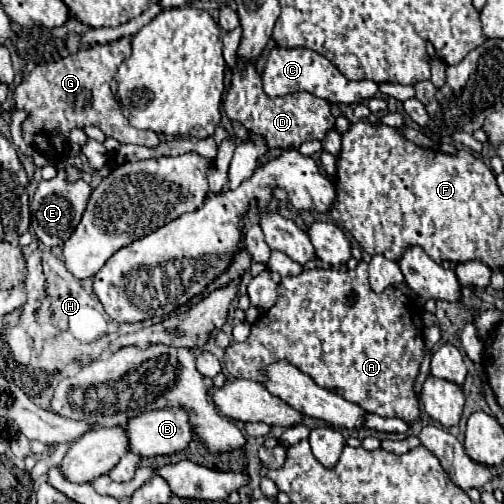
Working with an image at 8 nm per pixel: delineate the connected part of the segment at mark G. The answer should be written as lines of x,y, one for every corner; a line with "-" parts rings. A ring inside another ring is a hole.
111,41
105,45
91,45
79,49
75,55
61,59
57,63
39,65
23,79
21,85
15,87
15,107
29,111
29,117
23,121
23,139
43,155
59,161
67,155
63,137
75,129
85,125
99,127
107,137
119,143
133,143
145,147
157,147
159,135
153,131
139,131
131,127
125,119
121,105
111,93
111,81
117,73
119,63
123,61
123,53
119,51
119,41

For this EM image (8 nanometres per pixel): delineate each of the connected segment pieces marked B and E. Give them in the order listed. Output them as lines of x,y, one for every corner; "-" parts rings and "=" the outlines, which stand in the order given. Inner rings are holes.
165,407
147,411
145,415
137,415
137,419
131,419
127,425
129,435
129,449
133,453
139,453
143,457
155,457
155,455
173,455
183,449
195,439
195,427
189,421
189,413
177,407
=
59,173
51,181
39,183
31,199
31,229
35,231
35,235
43,245
55,247
55,245
63,245
69,239
69,235
79,225
79,219
87,207
91,191
93,189
89,183
71,183
65,179
65,175

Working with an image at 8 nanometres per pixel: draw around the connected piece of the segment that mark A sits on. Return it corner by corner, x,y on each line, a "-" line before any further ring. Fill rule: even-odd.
359,261
359,265
349,271
349,269
311,269
311,271
303,271
301,275
297,277
283,277
281,283
279,283
279,301
259,317
257,323
253,323
251,327
251,335
245,343
233,343
225,349
225,367
227,371
237,377
237,379
251,379
251,381
265,381
265,369
267,365
273,365
281,359
289,361
293,367
297,367
301,373
309,375
319,387
325,387
345,399
349,399
351,403
357,403
359,407
363,407
367,413
375,413
375,415
381,415
381,417
399,417
399,419
405,419
407,423
413,423
417,417
419,417
419,399
413,391
413,385
417,381
417,375
419,375
419,367
421,367
421,361
425,357
425,339
423,339
423,321
421,321
421,313
417,311
417,305
405,297
399,289
395,287
389,287
385,289
383,293
375,293
371,287
369,287
369,281
367,281
367,263
365,261
-
353,297
353,303
349,305
347,299

